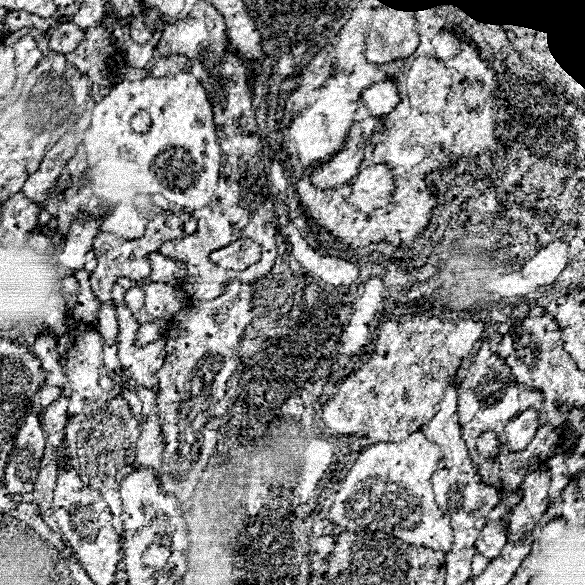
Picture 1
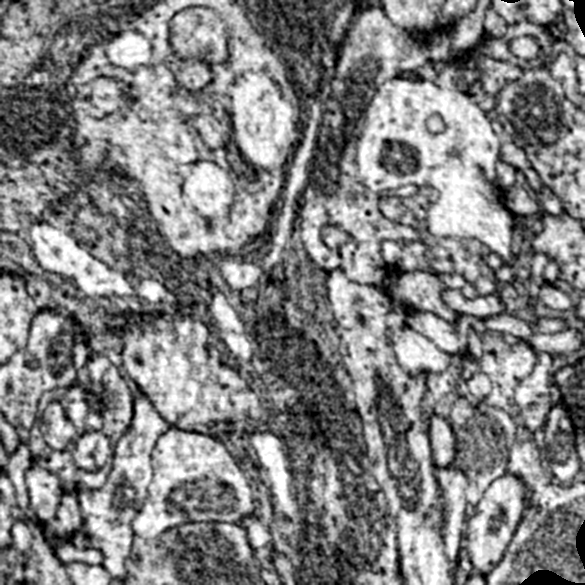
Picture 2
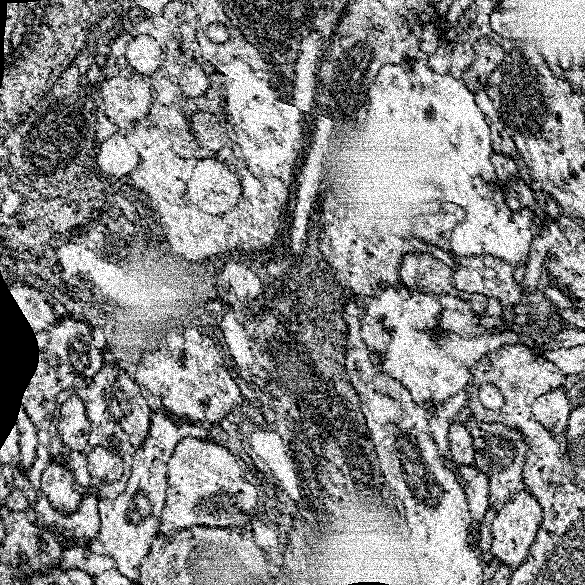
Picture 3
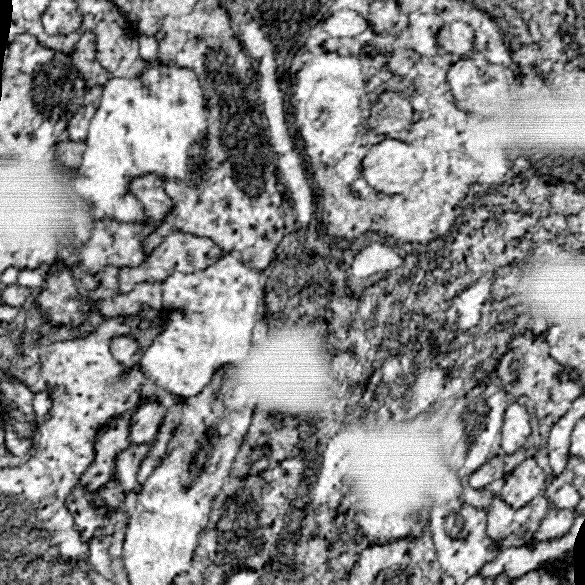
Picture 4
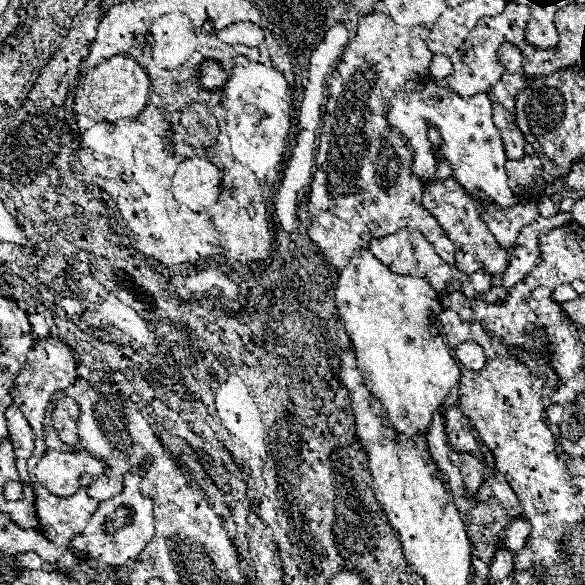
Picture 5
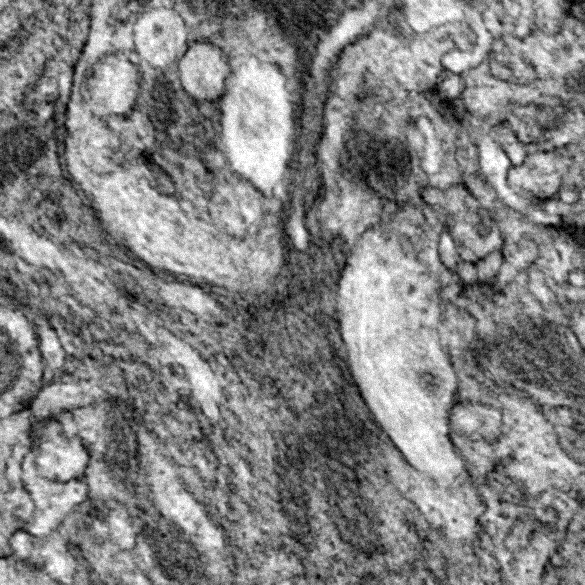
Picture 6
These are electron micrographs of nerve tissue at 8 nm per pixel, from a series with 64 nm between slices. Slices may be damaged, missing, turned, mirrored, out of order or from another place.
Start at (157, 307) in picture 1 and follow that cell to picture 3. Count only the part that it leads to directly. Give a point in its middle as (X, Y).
(458, 317)

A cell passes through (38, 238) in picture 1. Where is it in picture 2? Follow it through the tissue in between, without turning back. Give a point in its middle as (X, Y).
(540, 260)

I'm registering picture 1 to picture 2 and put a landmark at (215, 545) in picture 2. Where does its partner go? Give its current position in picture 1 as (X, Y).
(370, 555)

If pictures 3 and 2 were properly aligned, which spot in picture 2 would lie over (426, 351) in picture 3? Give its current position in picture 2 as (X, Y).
(415, 333)

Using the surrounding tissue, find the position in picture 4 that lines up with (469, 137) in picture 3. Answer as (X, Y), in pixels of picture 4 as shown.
(109, 131)

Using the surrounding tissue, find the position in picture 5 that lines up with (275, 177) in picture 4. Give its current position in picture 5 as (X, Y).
(311, 186)

